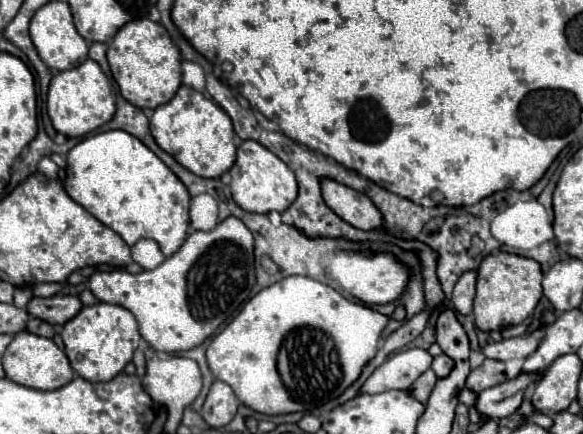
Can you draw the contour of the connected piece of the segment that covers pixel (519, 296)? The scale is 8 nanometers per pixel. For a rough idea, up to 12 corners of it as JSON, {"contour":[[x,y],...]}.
{"contour":[[492,252],[476,274],[474,322],[522,324],[542,298],[532,258]]}

